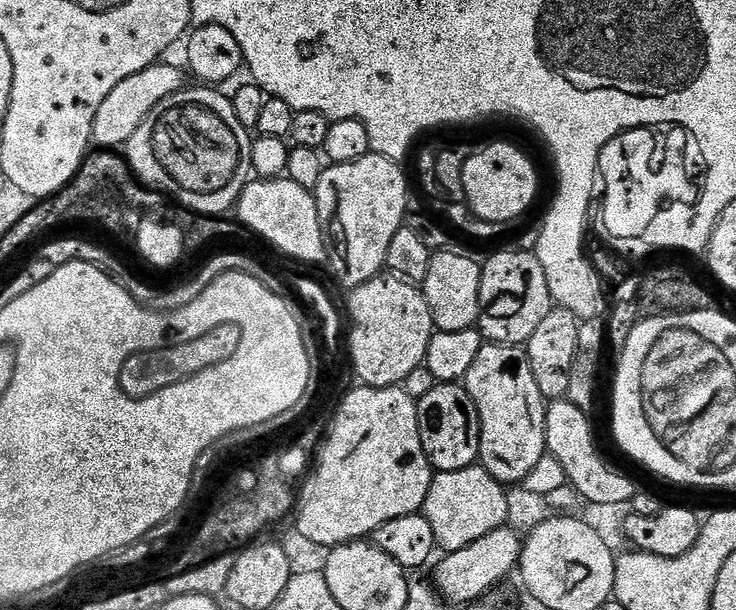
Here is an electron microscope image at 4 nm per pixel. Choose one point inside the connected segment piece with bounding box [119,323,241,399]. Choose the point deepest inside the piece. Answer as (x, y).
(145, 373)

